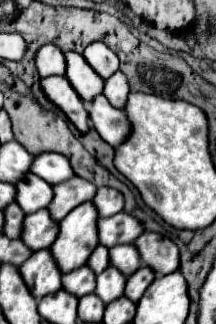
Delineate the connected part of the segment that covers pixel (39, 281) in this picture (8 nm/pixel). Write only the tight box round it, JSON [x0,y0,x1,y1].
[20,248,62,298]

